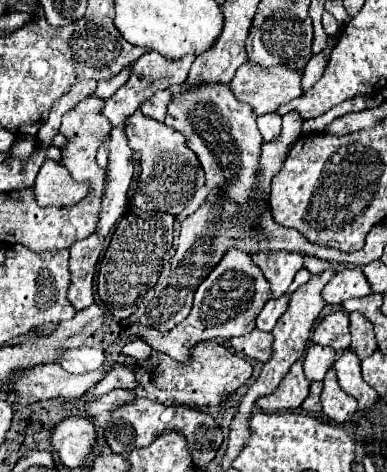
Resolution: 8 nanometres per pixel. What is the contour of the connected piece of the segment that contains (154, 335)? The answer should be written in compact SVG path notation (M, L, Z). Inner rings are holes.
M228 249L224 253L224 257L220 259L220 263L212 269L212 273L198 287L190 315L168 333L160 333L158 329L142 327L140 337L146 343L150 343L152 349L162 351L176 361L188 361L190 347L194 347L200 341L208 341L208 339L216 339L216 337L228 339L228 337L242 335L242 333L248 333L250 329L254 329L254 321L268 299L272 299L270 283L266 281L262 269L258 265L254 265L252 255L244 253L240 249Z

